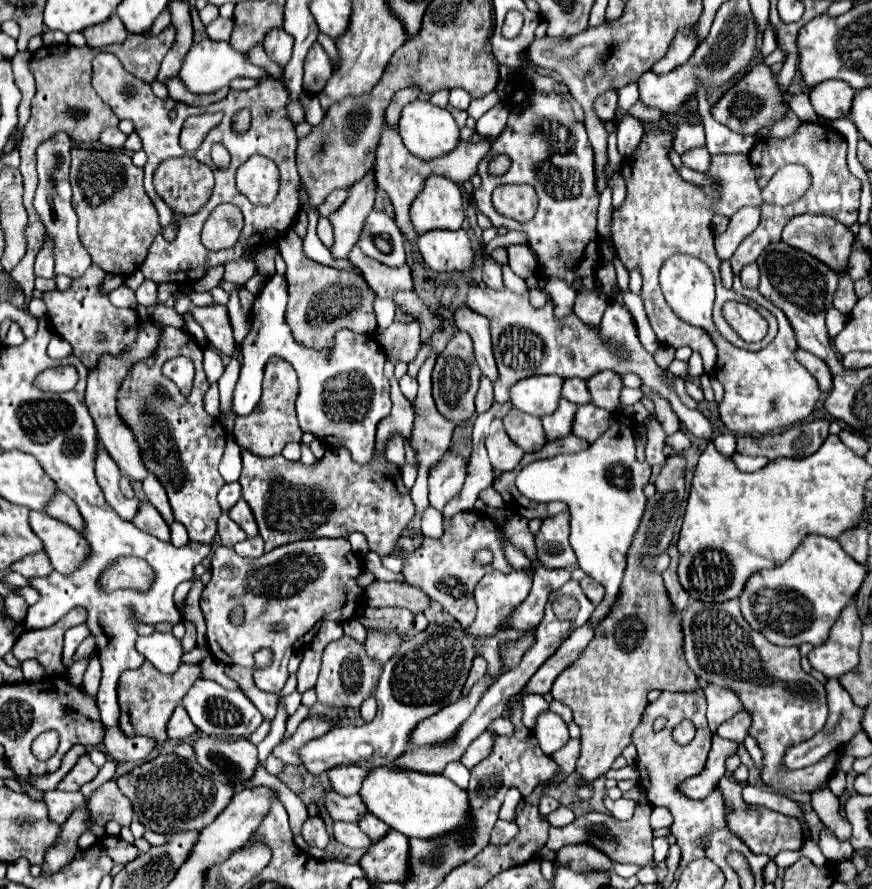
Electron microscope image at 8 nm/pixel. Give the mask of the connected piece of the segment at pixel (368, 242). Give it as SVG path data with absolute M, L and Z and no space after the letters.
M378 210L370 212L368 220L364 222L358 244L366 256L376 258L386 266L400 268L406 264L404 238L400 236L394 218L390 218L384 212Z

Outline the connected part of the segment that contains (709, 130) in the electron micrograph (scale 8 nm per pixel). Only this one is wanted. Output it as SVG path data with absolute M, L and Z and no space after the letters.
M704 96L698 100L698 110L702 114L702 124L706 128L706 148L714 154L740 154L750 152L750 148L756 144L756 136L742 136L738 132L732 132L724 124L712 120L710 116L710 104Z

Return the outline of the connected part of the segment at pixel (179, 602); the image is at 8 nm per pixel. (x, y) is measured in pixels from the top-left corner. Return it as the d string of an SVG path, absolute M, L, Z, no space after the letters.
M188 580L188 582L182 582L178 588L176 588L174 593L174 603L176 608L180 610L180 614L184 614L184 606L186 606L186 596L188 596L188 592L190 592L190 588L192 588L192 580Z

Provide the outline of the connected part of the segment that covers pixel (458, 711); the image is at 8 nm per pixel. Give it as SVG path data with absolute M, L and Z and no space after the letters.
M484 676L480 684L472 688L468 696L462 696L456 704L450 704L448 708L442 708L440 712L436 712L436 716L430 716L428 720L424 720L424 724L420 724L416 732L412 732L410 742L412 744L436 744L436 742L450 740L450 736L456 734L456 728L460 728L460 724L472 714L480 696L486 692L488 686L490 686L490 680Z

